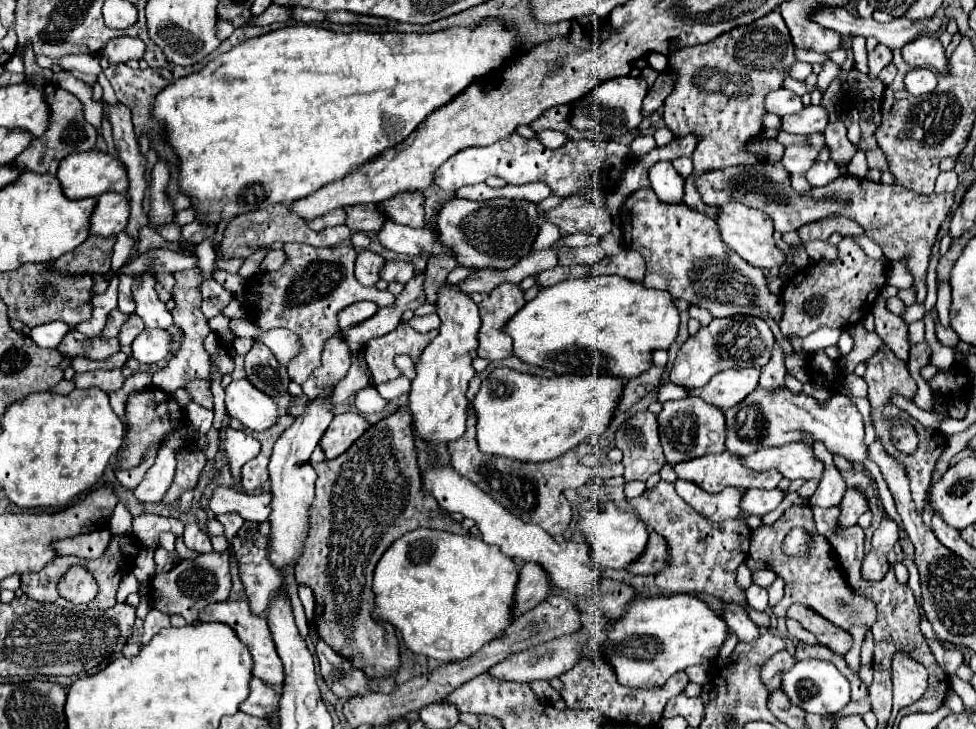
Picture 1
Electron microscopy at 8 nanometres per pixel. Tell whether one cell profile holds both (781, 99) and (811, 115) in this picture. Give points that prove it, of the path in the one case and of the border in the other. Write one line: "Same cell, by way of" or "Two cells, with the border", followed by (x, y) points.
Two cells, with the border (782, 117), (797, 114), (800, 110), (802, 110), (803, 107)

